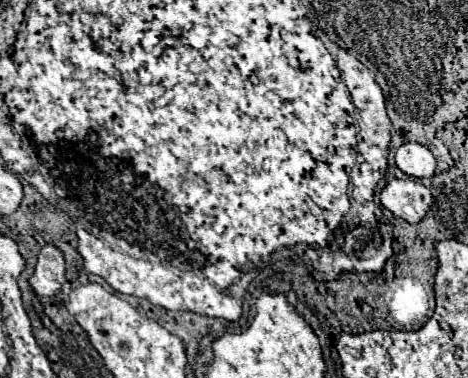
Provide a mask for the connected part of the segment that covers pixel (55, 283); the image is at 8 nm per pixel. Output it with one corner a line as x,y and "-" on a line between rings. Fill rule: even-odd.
46,244
38,252
38,262
30,278
30,286
34,288
38,296
54,296
64,284
64,280
66,280
64,278
64,256
56,246

